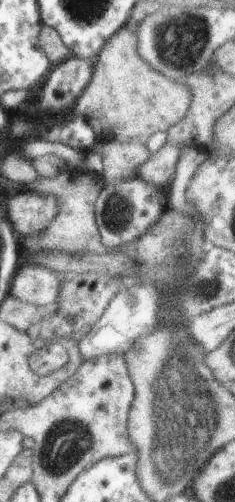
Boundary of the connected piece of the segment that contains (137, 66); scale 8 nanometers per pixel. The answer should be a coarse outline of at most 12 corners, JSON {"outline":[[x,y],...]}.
{"outline":[[123,27],[74,111],[99,139],[153,136],[192,103]]}

